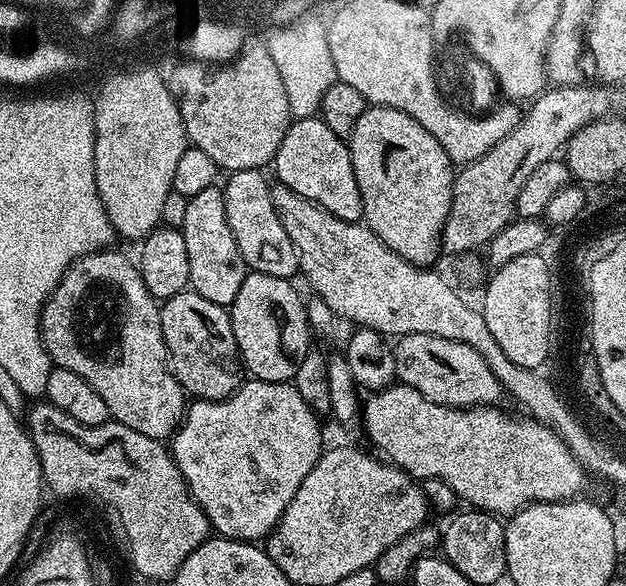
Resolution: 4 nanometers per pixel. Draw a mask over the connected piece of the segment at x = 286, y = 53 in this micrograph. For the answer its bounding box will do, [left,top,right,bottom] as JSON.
[265,28,337,118]

